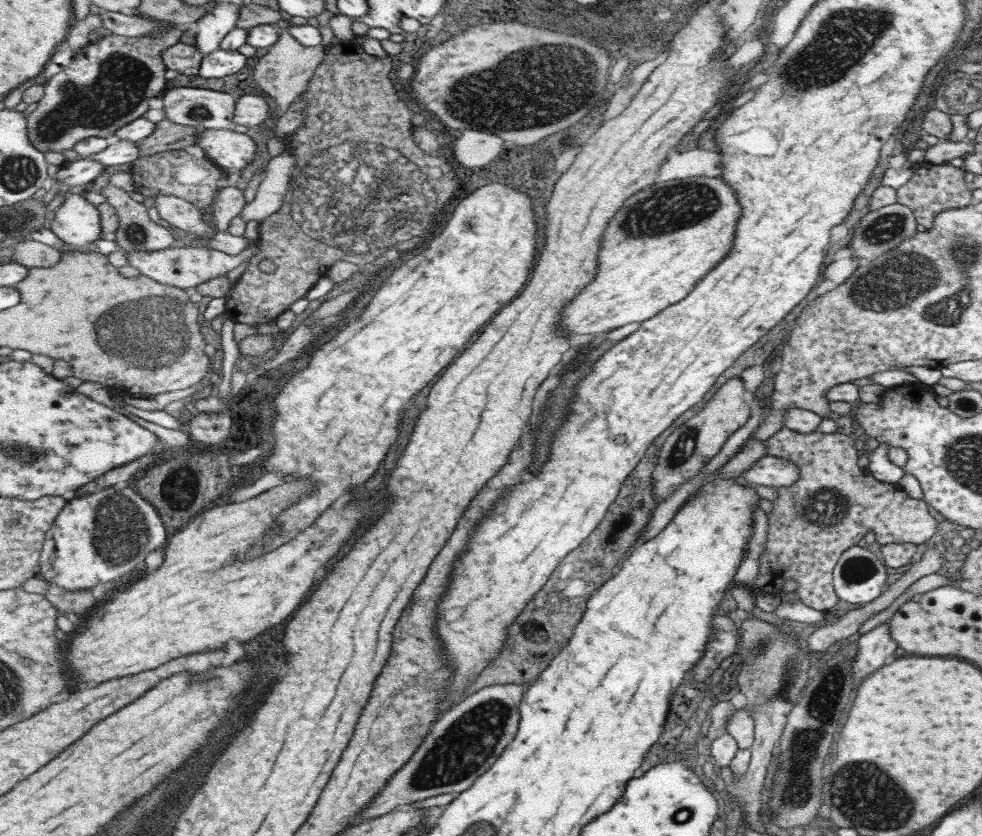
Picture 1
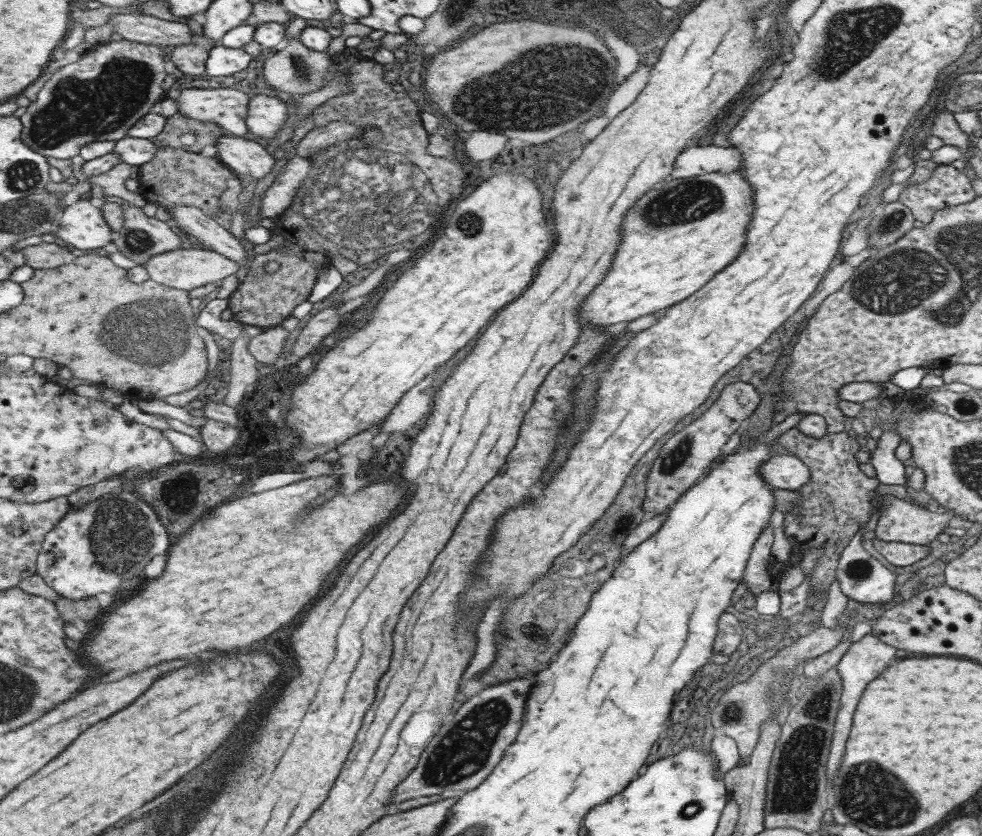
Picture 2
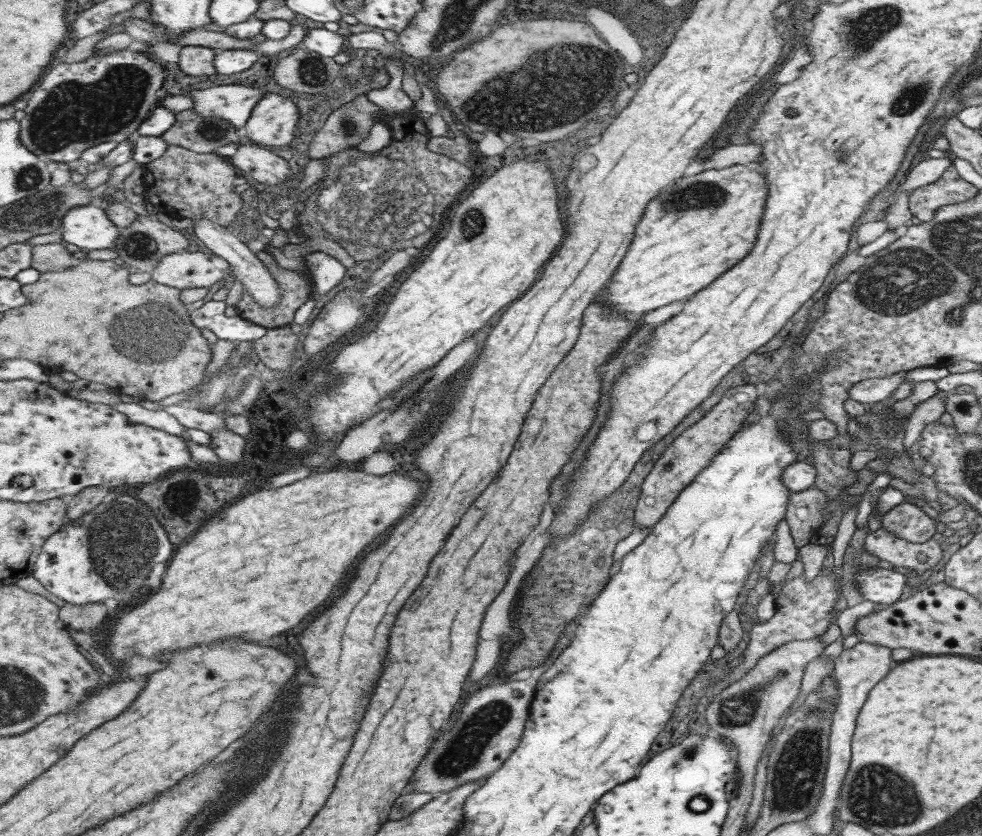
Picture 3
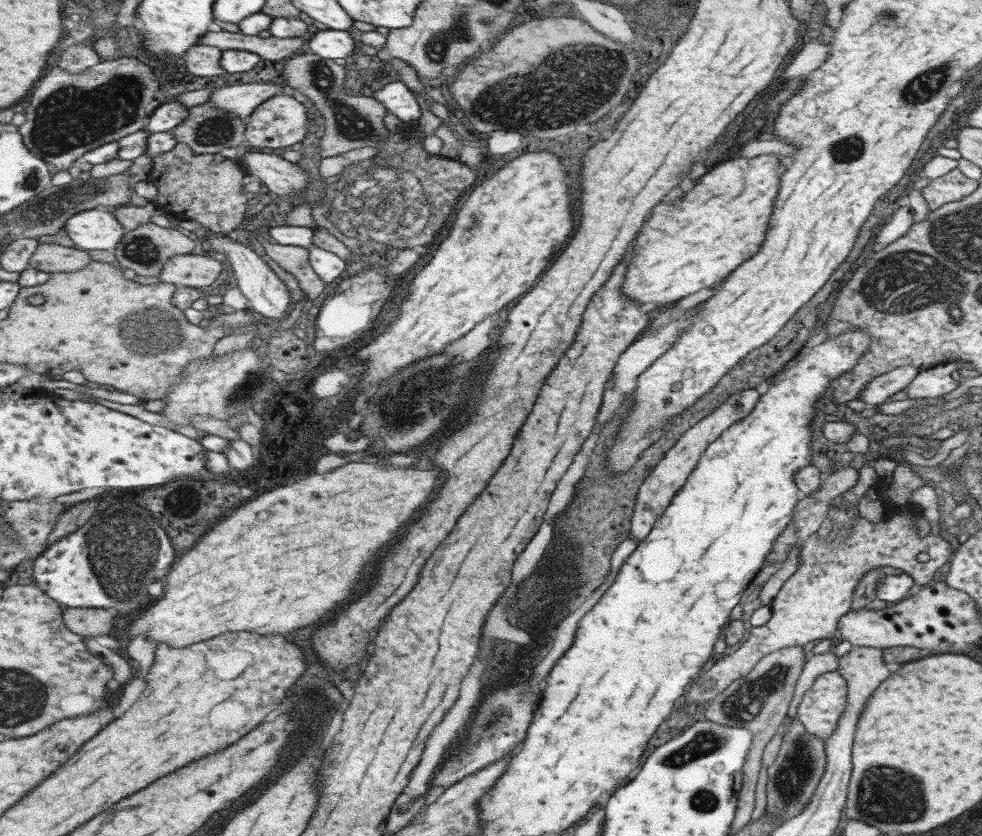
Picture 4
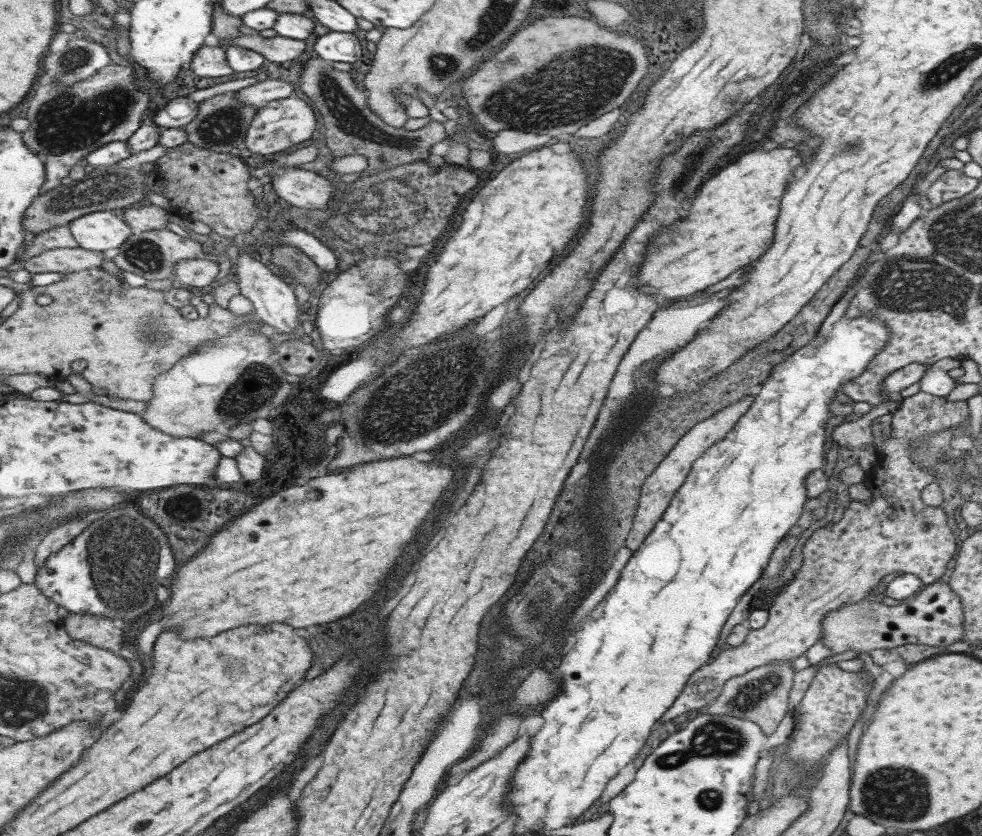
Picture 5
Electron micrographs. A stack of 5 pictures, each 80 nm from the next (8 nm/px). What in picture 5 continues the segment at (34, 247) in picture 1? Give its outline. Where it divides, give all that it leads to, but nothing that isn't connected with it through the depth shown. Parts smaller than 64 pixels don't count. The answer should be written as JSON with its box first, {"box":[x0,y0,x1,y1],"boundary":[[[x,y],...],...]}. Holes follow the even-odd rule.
{"box":[24,248,105,275],"boundary":[[[54,248],[27,259],[24,268],[33,275],[39,273],[74,273],[103,266],[105,253],[75,248]]]}

